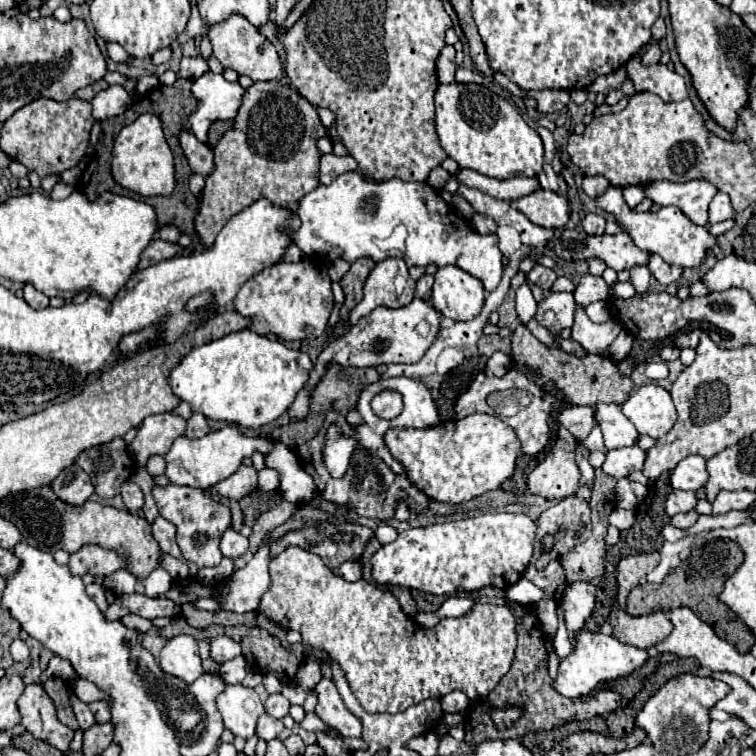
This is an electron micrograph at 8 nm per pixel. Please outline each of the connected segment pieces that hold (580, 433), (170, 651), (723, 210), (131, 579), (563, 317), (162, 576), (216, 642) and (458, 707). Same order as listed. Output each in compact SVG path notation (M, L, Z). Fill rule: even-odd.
M565 407L557 421L579 441L585 439L585 435L595 427L593 419L593 407Z
M191 635L171 637L161 651L159 665L163 673L179 677L185 683L193 683L197 677L203 675L197 641Z
M717 193L709 205L709 223L717 223L717 221L725 221L731 219L735 215L733 207L731 207L731 199L727 193Z
M115 571L113 575L105 577L105 587L113 587L113 591L117 591L117 595L127 595L127 593L135 593L137 591L137 583L139 579L125 571Z
M547 293L537 303L535 319L549 331L561 331L573 325L575 299L573 293Z
M163 567L153 569L145 579L141 579L141 585L143 585L143 591L145 591L147 597L163 595L165 591L171 589L171 583L173 583L173 579Z
M225 635L211 639L211 659L213 661L225 663L229 659L235 659L237 655L241 655L241 647L233 639L229 639Z
M454 690L441 698L444 713L458 713L470 705L470 699L459 690Z

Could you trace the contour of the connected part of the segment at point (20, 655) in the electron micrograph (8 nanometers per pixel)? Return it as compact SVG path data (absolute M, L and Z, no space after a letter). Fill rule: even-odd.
M15 639L15 641L11 643L11 655L13 655L15 661L25 661L25 659L29 657L29 647L27 647L27 643L25 643L23 639Z

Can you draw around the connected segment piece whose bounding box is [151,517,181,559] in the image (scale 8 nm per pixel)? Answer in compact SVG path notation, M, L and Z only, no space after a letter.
M157 517L157 521L151 527L153 527L153 537L159 543L161 551L179 559L181 549L177 545L177 527L171 521L163 519L163 517Z

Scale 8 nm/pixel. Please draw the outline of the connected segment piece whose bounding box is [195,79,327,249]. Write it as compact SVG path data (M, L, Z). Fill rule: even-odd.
M285 79L253 83L249 89L245 89L241 107L233 119L233 127L223 133L219 143L213 147L215 169L205 177L201 209L195 217L195 231L201 239L201 245L205 249L211 249L217 239L217 233L225 227L225 223L259 199L269 199L275 207L291 209L307 193L311 193L319 185L319 159L323 153L317 147L317 139L321 137L327 137L327 129L323 127L317 115L317 105L307 101Z

